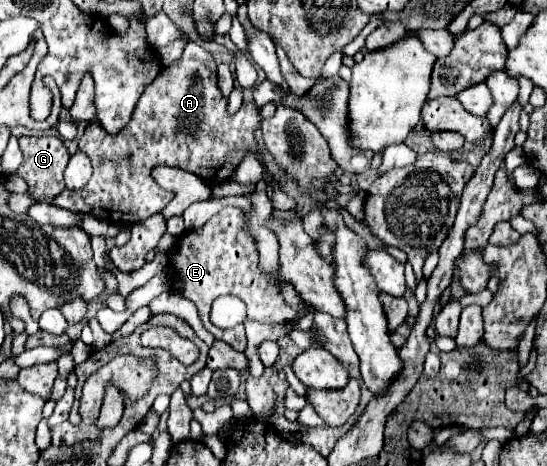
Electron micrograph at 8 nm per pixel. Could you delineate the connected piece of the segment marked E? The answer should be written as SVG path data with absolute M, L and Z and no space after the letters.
M227 207L227 209L219 211L201 229L185 231L181 235L181 239L177 241L177 249L175 249L173 287L183 297L187 297L189 301L193 301L197 305L203 325L207 327L207 331L211 331L215 335L215 339L221 339L239 351L245 349L243 323L239 323L231 329L221 329L209 321L209 311L217 297L221 297L221 295L239 297L247 305L247 319L253 319L253 321L293 323L297 317L295 311L281 299L277 287L261 275L257 265L259 265L259 257L257 257L255 243L251 239L251 231L245 225L241 209L235 209L235 207Z

